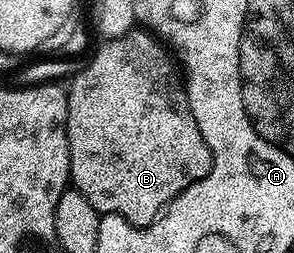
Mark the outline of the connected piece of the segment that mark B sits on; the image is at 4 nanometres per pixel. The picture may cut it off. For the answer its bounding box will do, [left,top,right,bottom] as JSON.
[67,31,212,227]

